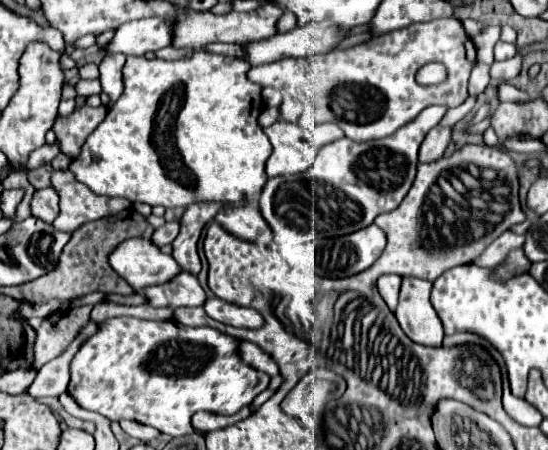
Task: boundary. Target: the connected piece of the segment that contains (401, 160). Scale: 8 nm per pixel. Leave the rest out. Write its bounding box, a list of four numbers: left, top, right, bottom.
[259,107,447,245]

